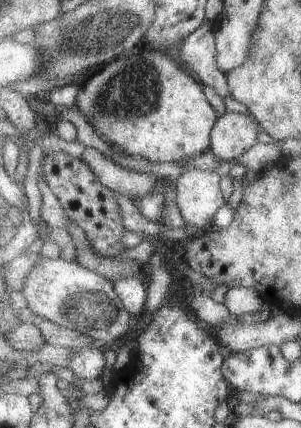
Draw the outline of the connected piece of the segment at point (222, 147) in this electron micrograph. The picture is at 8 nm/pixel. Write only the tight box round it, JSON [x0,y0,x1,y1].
[211,111,262,161]

